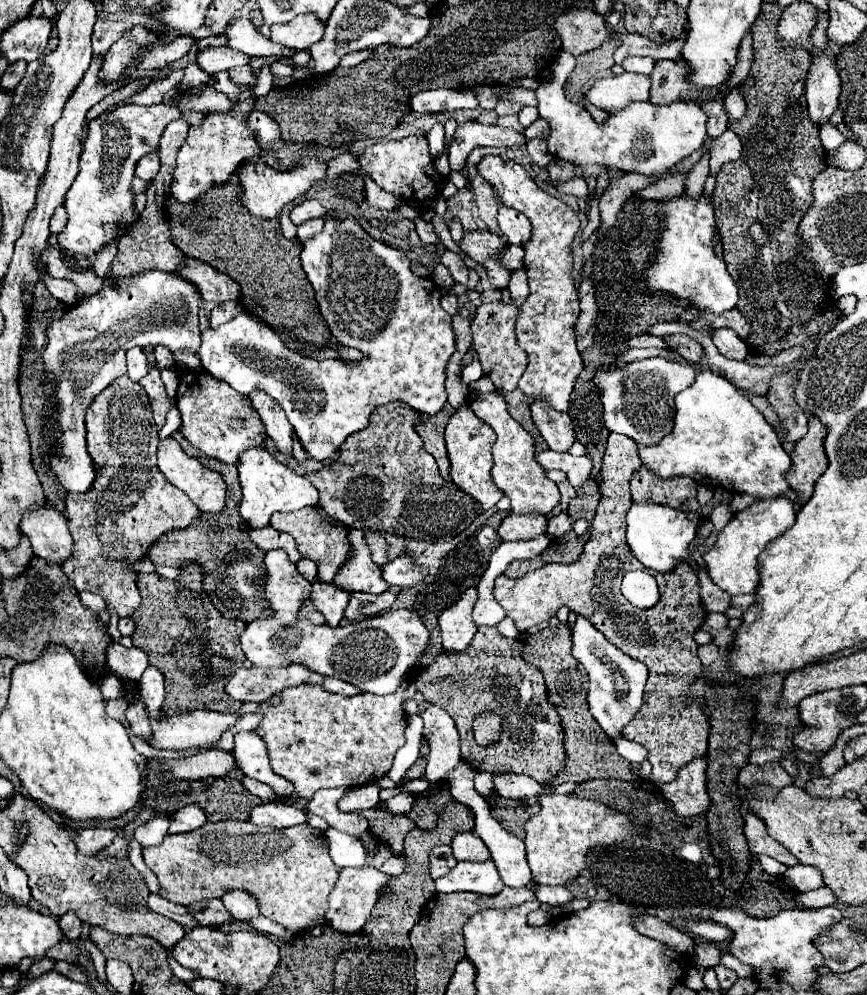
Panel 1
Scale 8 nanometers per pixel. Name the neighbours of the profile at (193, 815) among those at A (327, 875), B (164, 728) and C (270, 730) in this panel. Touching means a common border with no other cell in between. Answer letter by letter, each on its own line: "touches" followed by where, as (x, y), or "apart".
A: touches (187, 831)
B: apart
C: apart

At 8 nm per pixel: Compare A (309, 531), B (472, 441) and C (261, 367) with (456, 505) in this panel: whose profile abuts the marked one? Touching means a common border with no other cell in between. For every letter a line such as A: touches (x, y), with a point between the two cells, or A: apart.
A: touches (332, 516)
B: touches (467, 494)
C: touches (373, 411)

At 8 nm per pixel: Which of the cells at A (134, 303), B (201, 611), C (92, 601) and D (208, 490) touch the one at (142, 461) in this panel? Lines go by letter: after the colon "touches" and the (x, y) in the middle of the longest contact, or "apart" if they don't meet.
A: touches (86, 440)
B: touches (139, 594)
C: touches (94, 593)
D: touches (171, 483)

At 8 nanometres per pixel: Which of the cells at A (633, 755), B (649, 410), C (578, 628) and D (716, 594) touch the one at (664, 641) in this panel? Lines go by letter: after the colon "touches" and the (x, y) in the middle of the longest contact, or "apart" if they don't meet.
A: touches (638, 743)
B: touches (625, 435)
C: touches (626, 655)
D: touches (699, 592)

